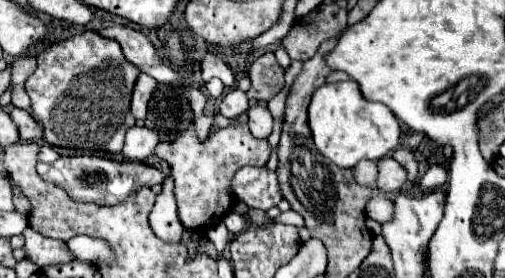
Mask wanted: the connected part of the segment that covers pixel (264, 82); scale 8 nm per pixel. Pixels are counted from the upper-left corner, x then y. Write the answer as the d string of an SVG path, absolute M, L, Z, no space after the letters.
M264 53L254 63L250 63L248 77L252 81L248 99L270 101L284 87L284 71L278 65L278 59L274 57L274 53Z

